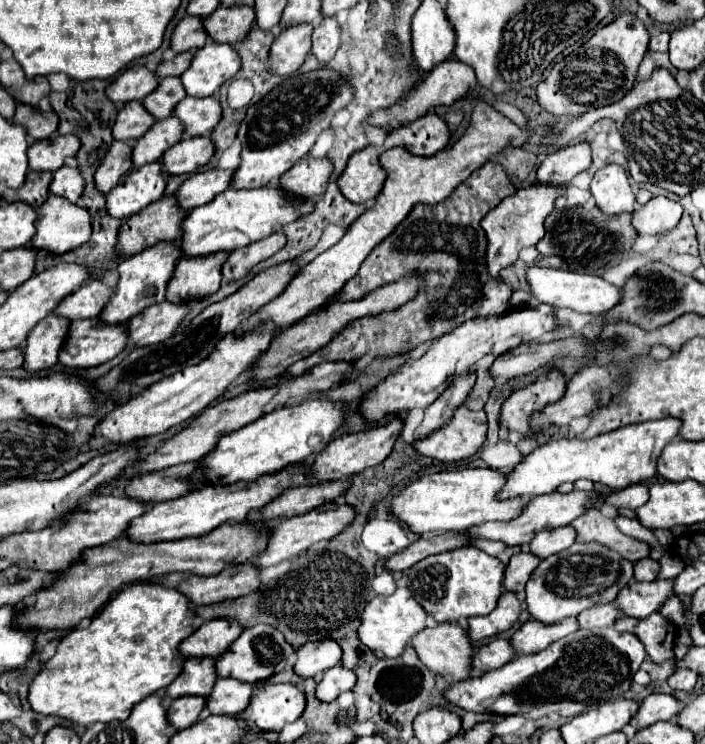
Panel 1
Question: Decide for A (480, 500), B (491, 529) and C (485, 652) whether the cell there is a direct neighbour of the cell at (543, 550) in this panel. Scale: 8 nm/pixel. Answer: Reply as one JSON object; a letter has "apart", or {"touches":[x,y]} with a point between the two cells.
{"A":"apart","B":{"touches":[547,529]},"C":"apart"}

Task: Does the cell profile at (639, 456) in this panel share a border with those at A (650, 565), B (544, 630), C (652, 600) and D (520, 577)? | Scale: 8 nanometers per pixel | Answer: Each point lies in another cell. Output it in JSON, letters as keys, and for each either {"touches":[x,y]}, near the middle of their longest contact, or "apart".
{"A":"apart","B":"apart","C":"apart","D":"apart"}

